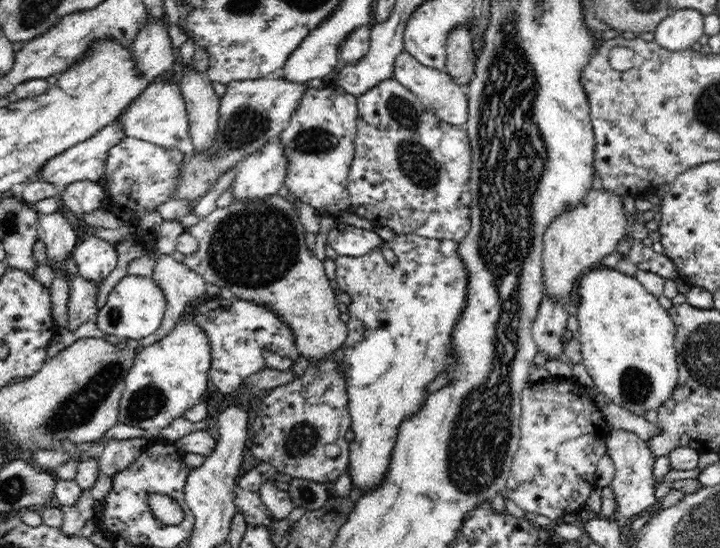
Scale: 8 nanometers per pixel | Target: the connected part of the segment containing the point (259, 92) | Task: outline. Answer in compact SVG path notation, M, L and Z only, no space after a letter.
M279 75L227 84L224 94L219 98L218 143L214 144L212 150L194 150L184 156L171 200L188 201L193 205L206 196L220 176L281 134L306 91L305 84L290 82Z

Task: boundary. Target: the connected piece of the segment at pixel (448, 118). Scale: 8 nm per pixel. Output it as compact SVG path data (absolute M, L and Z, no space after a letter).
M404 50L396 56L393 78L411 90L420 99L426 110L434 113L440 120L454 126L460 126L468 120L468 100L460 90L460 85L445 70L428 68Z

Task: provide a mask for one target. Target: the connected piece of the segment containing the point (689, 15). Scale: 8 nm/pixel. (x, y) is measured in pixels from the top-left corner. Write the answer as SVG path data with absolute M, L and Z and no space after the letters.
M694 8L673 9L658 23L653 33L655 41L666 50L691 48L704 34L704 14Z

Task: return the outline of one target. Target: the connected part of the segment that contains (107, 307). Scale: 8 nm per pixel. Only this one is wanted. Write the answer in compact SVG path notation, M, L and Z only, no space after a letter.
M128 275L114 285L106 304L98 310L93 321L104 335L114 335L115 339L136 343L151 336L162 326L166 309L166 297L152 277Z

